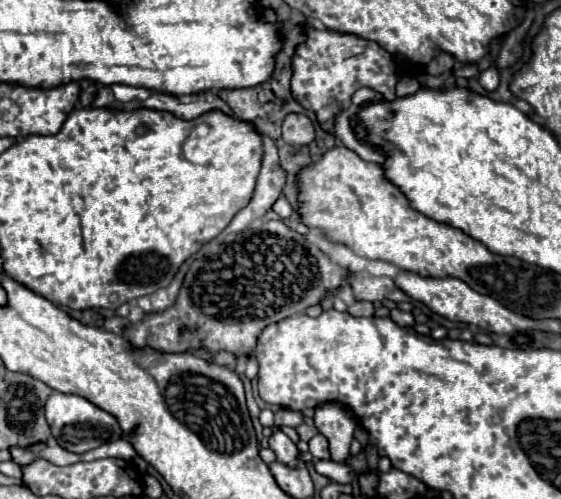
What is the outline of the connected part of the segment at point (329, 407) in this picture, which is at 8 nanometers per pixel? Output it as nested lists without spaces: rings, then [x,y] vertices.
[[[322,403],[316,407],[314,425],[330,443],[332,461],[344,463],[350,457],[356,419],[338,403]]]

